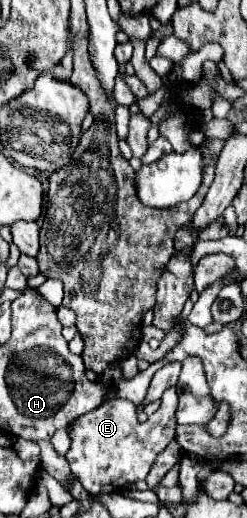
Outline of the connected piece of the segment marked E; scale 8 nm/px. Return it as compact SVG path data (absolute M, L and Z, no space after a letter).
M169 387L161 397L161 407L141 423L130 401L117 399L85 413L71 429L71 449L65 455L73 477L91 497L113 493L147 477L155 457L175 439L177 389Z

